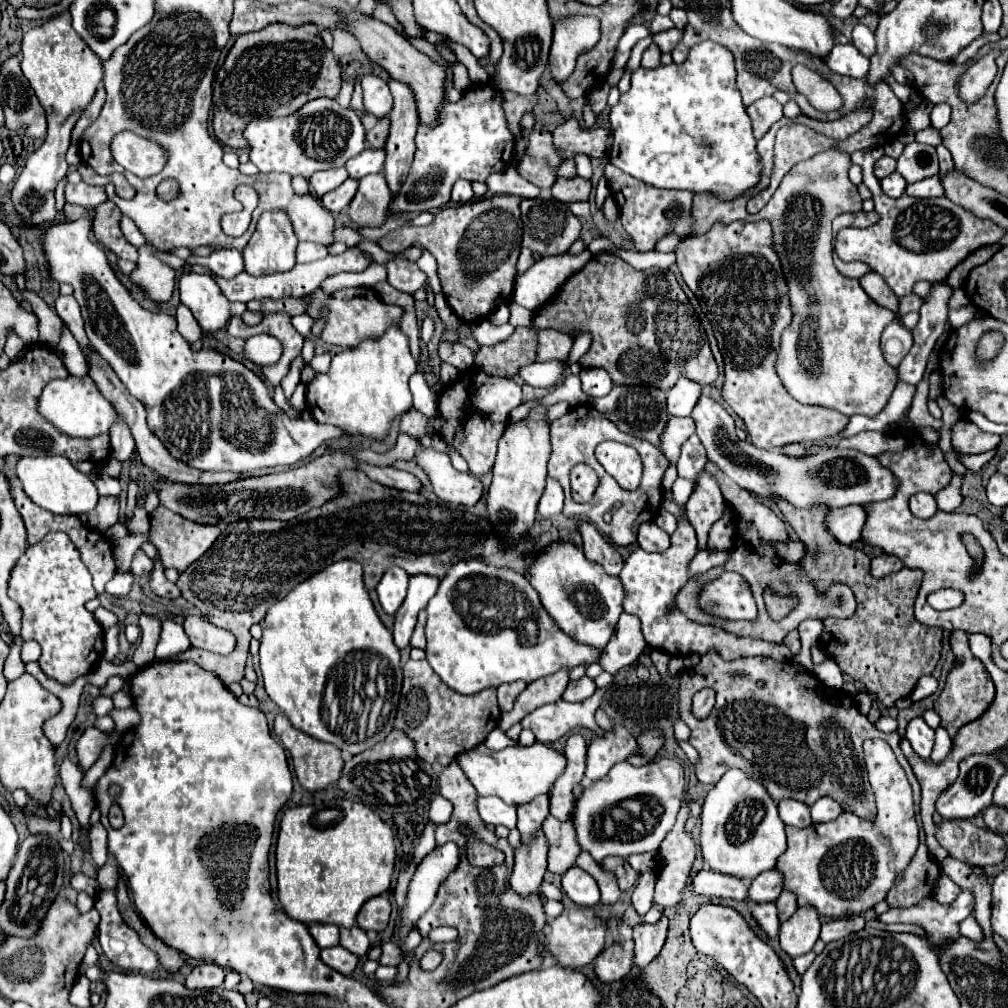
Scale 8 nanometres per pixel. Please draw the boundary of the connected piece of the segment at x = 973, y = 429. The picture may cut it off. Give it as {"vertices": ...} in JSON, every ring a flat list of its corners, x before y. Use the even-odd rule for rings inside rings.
{"vertices":[[965,418,957,420,951,428,951,444,959,454,983,454,993,450,999,442,1001,438,997,434,987,434]]}

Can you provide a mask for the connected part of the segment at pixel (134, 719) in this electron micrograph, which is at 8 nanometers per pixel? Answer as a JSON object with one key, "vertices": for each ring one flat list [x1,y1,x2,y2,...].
{"vertices":[[131,706,131,708,127,708,127,710,111,710,109,712,109,716,115,720,115,724,117,724,117,732,127,732,129,728,133,728,133,726,137,726,139,722,141,722,141,716,139,716,139,712,137,712,137,708,135,706]]}

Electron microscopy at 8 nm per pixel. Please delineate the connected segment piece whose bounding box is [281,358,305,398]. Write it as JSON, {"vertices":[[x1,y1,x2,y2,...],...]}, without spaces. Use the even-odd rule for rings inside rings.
{"vertices":[[297,358,295,364,291,364,291,372,283,378,281,388,283,388,285,398,291,398,291,394,295,392,295,386,297,386,299,380,301,380,301,368,303,368,303,366,305,366,305,364,303,364,303,358]]}

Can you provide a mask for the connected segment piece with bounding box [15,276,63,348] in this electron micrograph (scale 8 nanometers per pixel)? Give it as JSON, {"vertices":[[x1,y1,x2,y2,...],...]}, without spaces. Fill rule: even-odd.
{"vertices":[[17,276,15,282,20,293,31,302,33,314,39,320,39,326,37,326,39,328,39,342,41,344,51,344,51,348,57,346,59,340,61,340,61,334,63,334,63,322,35,292,27,292,25,290,26,278]]}

